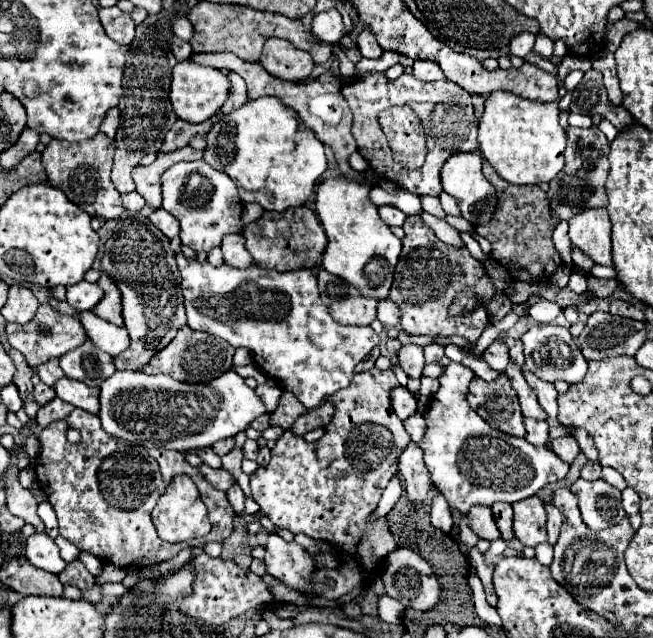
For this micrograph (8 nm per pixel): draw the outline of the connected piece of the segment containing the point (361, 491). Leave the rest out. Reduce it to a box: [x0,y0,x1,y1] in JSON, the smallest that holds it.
[249,368,411,600]

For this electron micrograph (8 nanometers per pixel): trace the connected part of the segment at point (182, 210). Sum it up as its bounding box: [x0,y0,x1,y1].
[161,160,243,250]

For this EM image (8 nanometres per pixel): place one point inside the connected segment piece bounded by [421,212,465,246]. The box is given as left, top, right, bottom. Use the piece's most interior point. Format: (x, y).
(447, 233)

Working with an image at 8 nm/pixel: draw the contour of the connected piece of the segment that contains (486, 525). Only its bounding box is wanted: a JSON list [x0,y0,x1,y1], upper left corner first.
[467,506,499,540]

